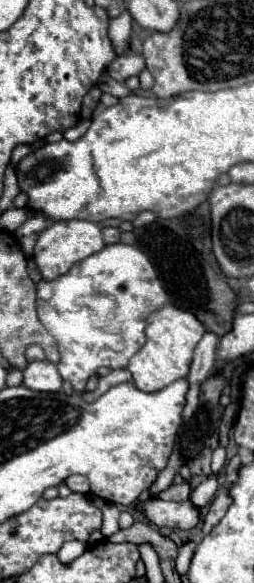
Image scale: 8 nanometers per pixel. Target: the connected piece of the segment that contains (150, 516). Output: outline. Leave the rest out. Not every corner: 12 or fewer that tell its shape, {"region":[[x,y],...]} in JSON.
{"region":[[161,498],[139,502],[137,510],[151,524],[189,530],[199,510],[189,500]]}

